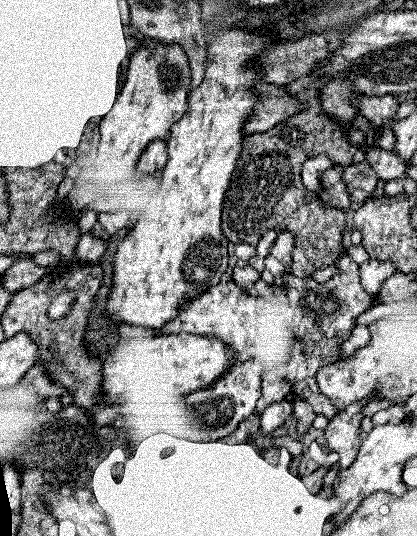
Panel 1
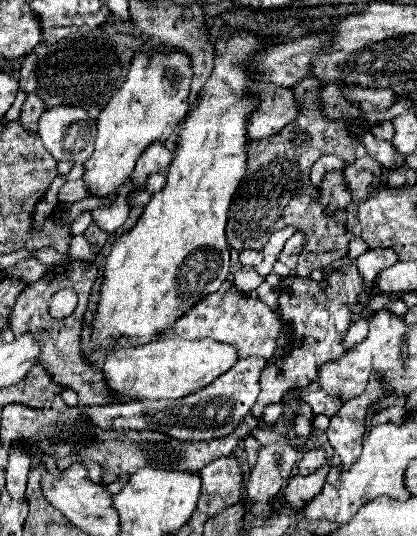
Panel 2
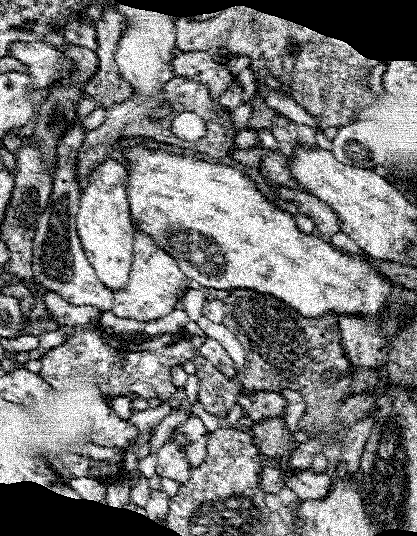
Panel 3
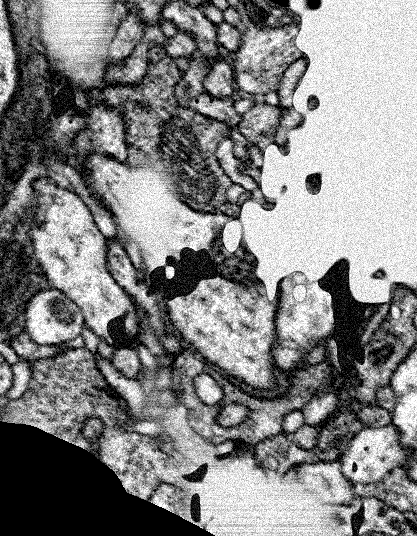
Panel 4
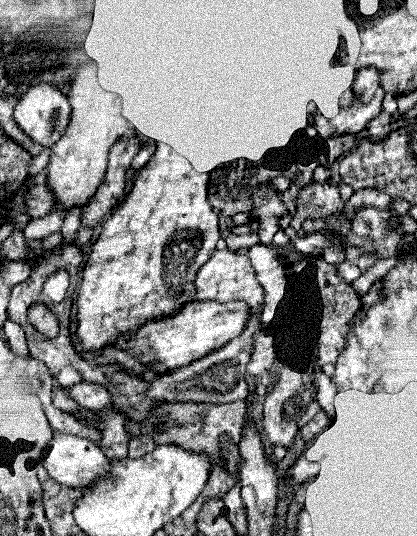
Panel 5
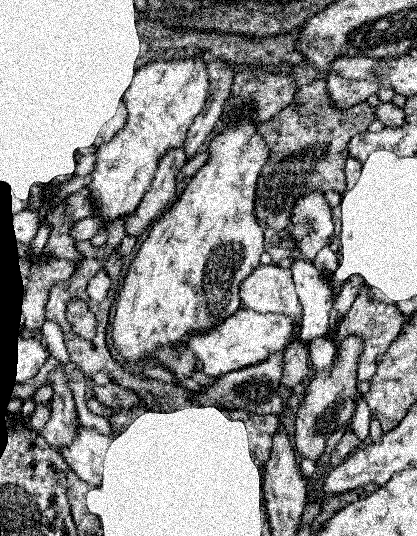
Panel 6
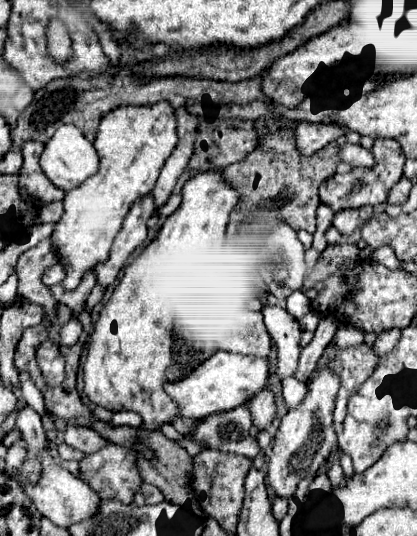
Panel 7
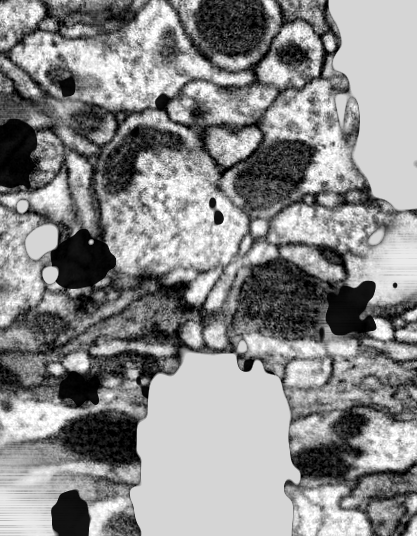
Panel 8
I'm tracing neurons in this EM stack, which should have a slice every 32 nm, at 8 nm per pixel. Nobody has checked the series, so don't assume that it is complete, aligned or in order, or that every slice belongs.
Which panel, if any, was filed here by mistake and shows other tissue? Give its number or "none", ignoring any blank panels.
8

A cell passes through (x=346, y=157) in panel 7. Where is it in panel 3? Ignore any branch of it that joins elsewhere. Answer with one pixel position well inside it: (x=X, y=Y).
(x=300, y=459)

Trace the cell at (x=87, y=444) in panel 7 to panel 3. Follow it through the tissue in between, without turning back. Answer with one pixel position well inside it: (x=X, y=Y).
(x=57, y=260)

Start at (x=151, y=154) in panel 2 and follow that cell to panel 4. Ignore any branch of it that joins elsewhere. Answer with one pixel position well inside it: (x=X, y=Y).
(x=121, y=266)

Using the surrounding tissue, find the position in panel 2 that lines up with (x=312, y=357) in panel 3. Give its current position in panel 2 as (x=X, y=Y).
(x=282, y=159)

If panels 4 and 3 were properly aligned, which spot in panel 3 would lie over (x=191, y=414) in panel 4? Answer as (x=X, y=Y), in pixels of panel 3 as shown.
(x=202, y=96)

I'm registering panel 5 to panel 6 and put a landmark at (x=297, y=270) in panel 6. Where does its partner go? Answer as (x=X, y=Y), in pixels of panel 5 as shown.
(x=254, y=255)

